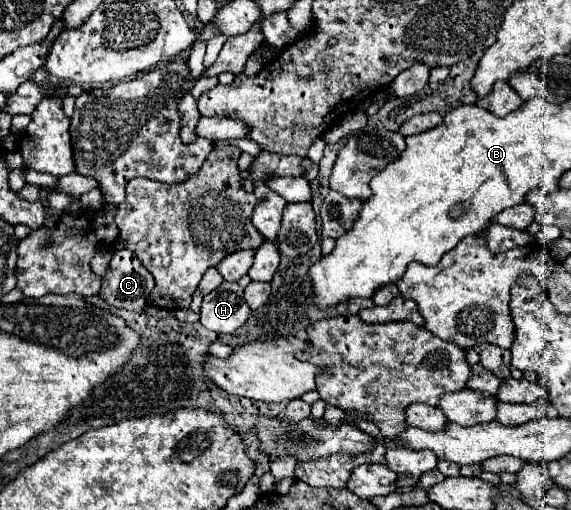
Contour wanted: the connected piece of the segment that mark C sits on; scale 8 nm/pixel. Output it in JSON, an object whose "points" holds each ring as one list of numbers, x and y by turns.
{"points":[[116,250,106,274,102,276,100,298,124,310,142,312,154,288,154,278,130,250]]}

